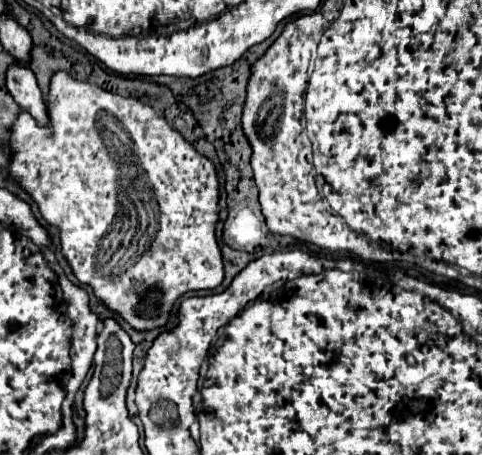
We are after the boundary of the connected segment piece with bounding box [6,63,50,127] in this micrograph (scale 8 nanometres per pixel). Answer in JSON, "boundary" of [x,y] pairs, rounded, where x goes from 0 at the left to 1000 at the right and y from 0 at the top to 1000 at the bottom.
{"boundary":[[[29,138],[17,152],[12,187],[17,187],[17,200],[25,204],[29,222],[37,226],[37,235],[46,244],[62,244],[62,253],[75,262],[75,270],[95,279],[95,270],[104,262],[95,253],[95,226],[83,204],[83,191],[71,174],[71,160],[58,147]]]}

